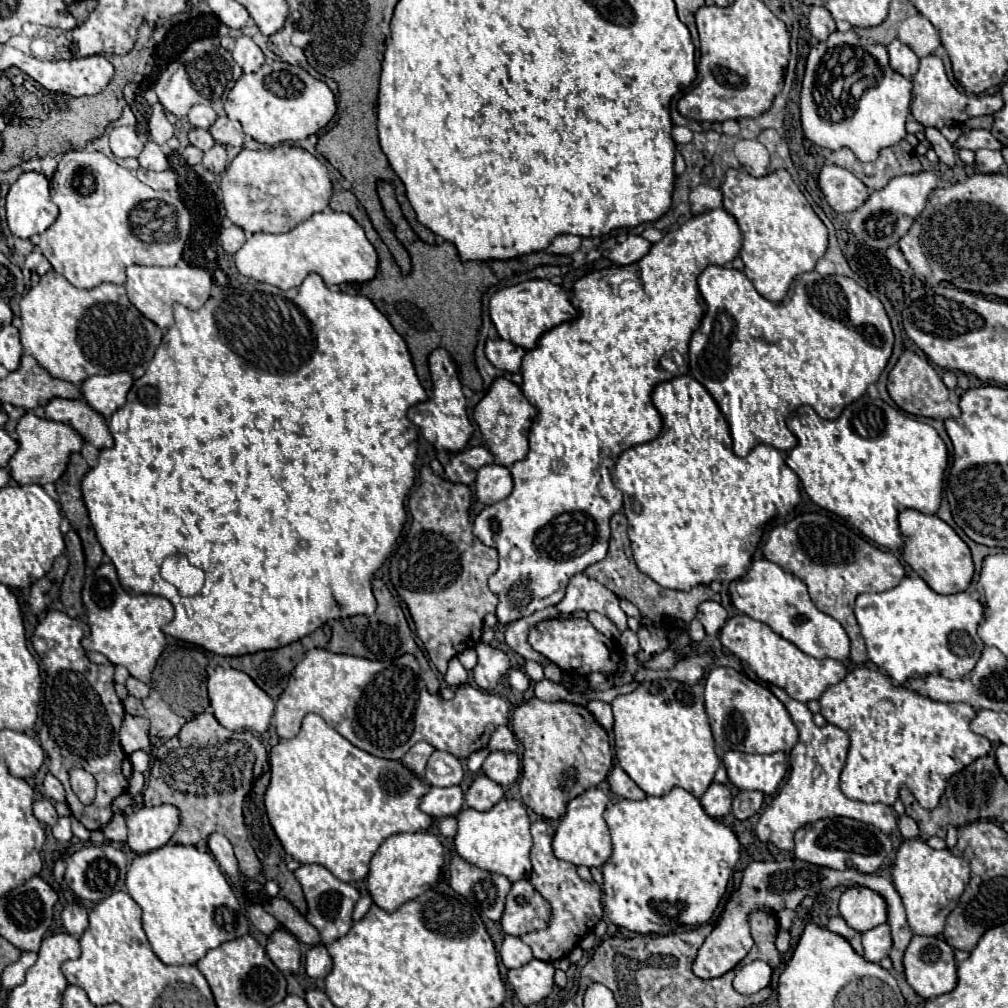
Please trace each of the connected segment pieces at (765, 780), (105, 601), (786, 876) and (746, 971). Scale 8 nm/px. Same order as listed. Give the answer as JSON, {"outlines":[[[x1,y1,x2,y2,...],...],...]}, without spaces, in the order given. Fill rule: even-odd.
{"outlines":[[[728,751,722,759,728,779,742,791,760,791,764,795,772,795,788,769,786,753,740,753]],[[102,563,92,575,86,577,82,589,82,601,88,611,90,637,82,641,86,651,98,651,106,655,114,665,122,665,128,673,144,683,150,683,156,659,166,647,162,625,174,617,174,607,168,599,158,595,128,595,116,575,112,563]],[[786,859,786,861,754,861,744,869,744,877,742,877,742,885,736,893,730,895,730,899,724,905,722,911,722,919,716,925,716,929,706,937,706,941,702,943,696,961,694,961,694,973,702,979,712,979,712,977,722,977,724,973,728,973,730,969,734,969,752,949,754,945,750,932,750,925,746,921,750,909,754,909,754,905,762,905,768,909,796,909,800,905,800,901,804,897,816,897,820,893,826,893,828,889,836,889,836,887,868,887,874,893,882,895,886,905,888,905,888,925,892,931,892,951,890,951,890,959,894,963,894,975,898,977,898,981,904,981,902,975,902,955,912,939,912,931,906,923,906,913,904,913,904,905,900,895,896,893,892,881,880,877,880,875,866,875,854,869,846,869,846,871,836,871,836,869,828,869,828,867,818,867,818,865,810,865,804,861,794,861,794,859]],[[752,961,744,965,734,977,734,989,752,989,754,993,768,987,772,969,764,961]]]}

